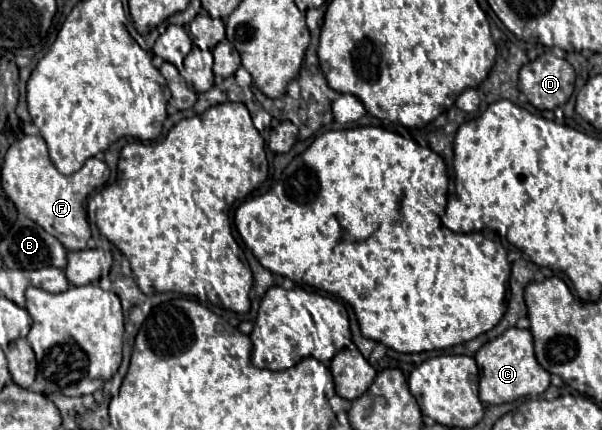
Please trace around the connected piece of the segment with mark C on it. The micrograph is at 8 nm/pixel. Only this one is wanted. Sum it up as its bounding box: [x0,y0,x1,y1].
[475,327,551,405]

